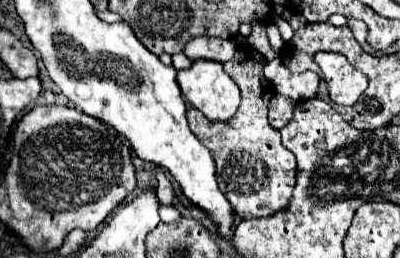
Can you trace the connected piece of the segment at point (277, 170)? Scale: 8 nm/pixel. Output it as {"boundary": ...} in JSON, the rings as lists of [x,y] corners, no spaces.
{"boundary":[[[237,44],[235,56],[225,62],[225,72],[241,90],[241,106],[237,114],[225,122],[213,122],[195,108],[187,112],[191,132],[205,148],[211,150],[217,162],[217,180],[221,192],[243,218],[261,218],[283,210],[289,204],[291,192],[295,188],[297,162],[281,144],[281,134],[267,122],[267,106],[275,90],[263,76],[265,64],[267,60],[249,44]]]}

